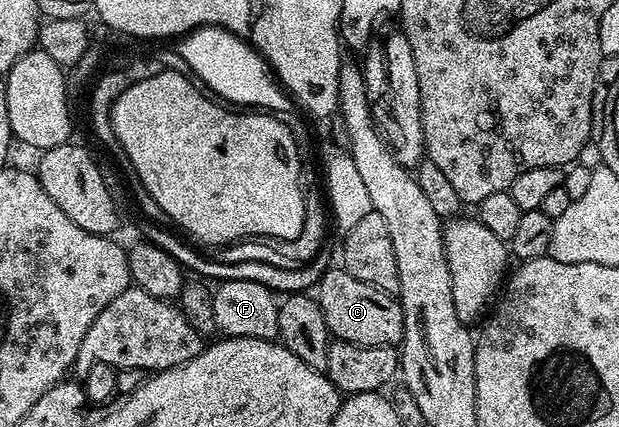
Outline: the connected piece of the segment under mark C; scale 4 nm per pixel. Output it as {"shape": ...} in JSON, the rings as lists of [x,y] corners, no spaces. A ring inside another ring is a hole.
{"shape":[[[330,269],[318,281],[315,298],[323,309],[323,317],[333,339],[355,345],[396,348],[405,337],[405,318],[400,302],[385,291],[375,289],[344,269]]]}

